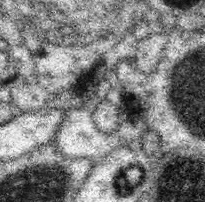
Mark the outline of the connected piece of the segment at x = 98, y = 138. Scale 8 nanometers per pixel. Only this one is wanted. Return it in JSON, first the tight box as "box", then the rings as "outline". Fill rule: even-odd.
{"box":[50,106,120,160],"outline":[[[76,106],[64,110],[62,124],[58,126],[50,143],[66,159],[97,160],[113,151],[120,141],[116,131],[108,134],[98,131],[93,121],[93,113]]]}

